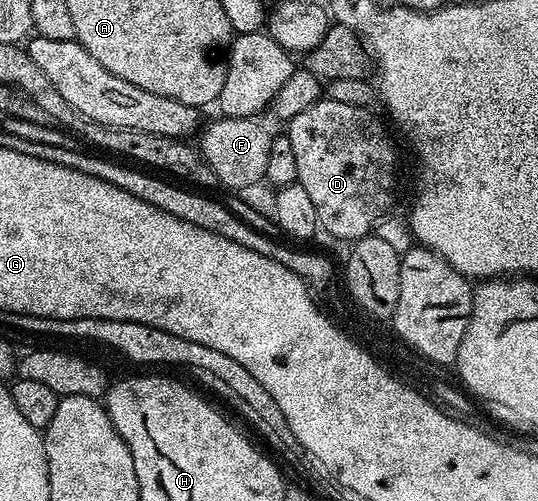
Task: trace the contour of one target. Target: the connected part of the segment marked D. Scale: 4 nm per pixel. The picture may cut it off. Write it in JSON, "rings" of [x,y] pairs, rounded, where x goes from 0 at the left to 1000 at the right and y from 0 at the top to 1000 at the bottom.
{"rings":[[[597,196],[584,212],[561,220],[561,228],[546,228],[546,236],[532,248],[532,267],[554,321],[550,355],[576,387],[597,457],[645,483],[660,483],[697,457],[723,421],[729,381],[736,375],[736,295],[719,259],[706,250],[704,236],[691,228],[682,216],[643,212],[638,204]]]}

